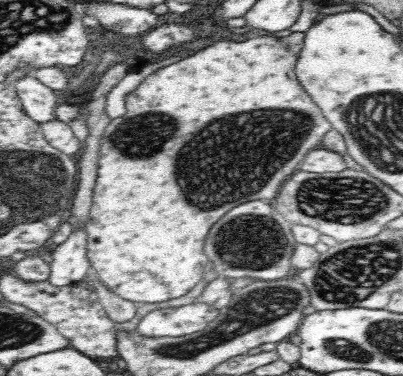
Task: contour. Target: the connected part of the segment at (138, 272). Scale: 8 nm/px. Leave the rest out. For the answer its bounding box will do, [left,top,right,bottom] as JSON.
[84,36,333,304]

